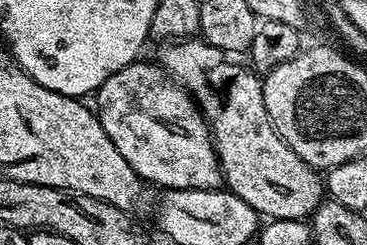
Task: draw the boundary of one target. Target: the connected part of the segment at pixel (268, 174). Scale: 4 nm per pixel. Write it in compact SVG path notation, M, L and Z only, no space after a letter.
M202 38L164 42L159 48L159 67L191 95L196 107L204 113L227 191L238 194L242 202L250 202L264 218L311 217L325 199L325 181L276 132L264 105L261 77L251 67L231 64L225 53Z

